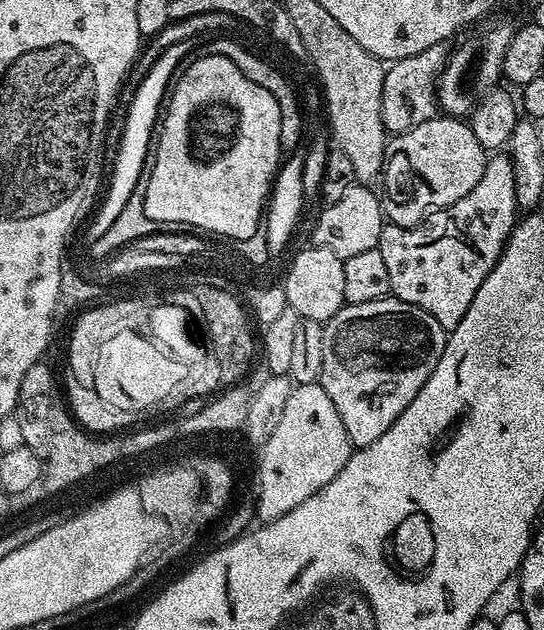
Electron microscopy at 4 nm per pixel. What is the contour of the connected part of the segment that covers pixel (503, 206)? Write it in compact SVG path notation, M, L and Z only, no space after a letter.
M495 153L487 161L476 188L468 196L460 196L456 204L437 210L416 226L383 225L377 250L388 268L391 295L424 308L440 328L454 330L464 320L472 296L502 258L502 249L519 214L514 163L505 153Z

